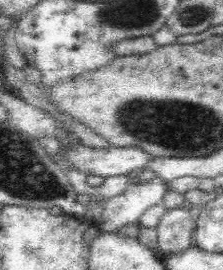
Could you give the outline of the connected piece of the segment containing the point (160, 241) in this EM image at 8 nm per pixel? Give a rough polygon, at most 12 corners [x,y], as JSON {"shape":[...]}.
{"shape":[[167,208],[155,227],[158,254],[192,244],[189,210]]}

